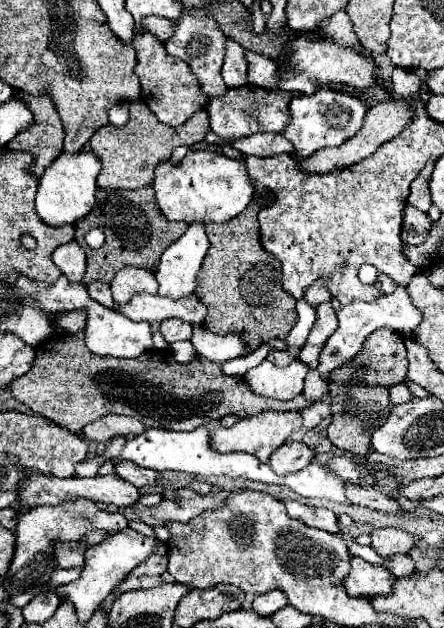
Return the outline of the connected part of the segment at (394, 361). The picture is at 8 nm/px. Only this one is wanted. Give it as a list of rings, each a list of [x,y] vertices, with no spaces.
[[[380,329],[372,333],[366,339],[362,351],[352,359],[352,365],[336,369],[332,379],[336,383],[350,383],[352,371],[358,367],[368,367],[362,379],[364,383],[388,385],[388,387],[404,383],[408,371],[408,359],[402,337],[390,329]]]

